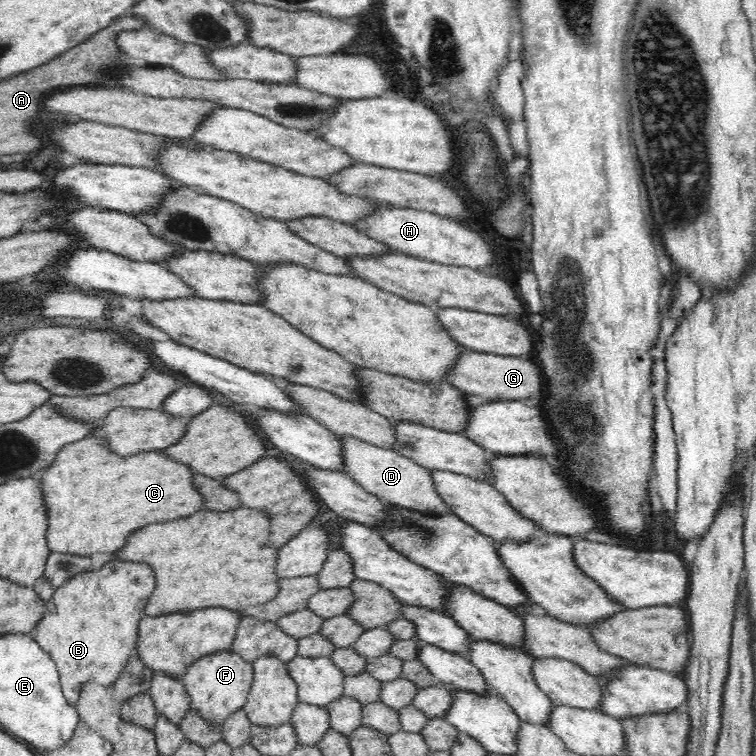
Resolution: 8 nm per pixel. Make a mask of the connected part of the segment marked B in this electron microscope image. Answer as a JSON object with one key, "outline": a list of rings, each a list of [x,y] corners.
{"outline":[[[109,561],[99,570],[86,571],[64,584],[61,584],[46,603],[46,611],[36,628],[31,632],[36,642],[44,649],[60,670],[60,684],[64,696],[69,703],[74,704],[80,696],[82,684],[94,680],[102,686],[113,685],[120,678],[122,668],[130,660],[132,652],[136,652],[138,642],[138,624],[144,614],[144,606],[148,602],[146,596],[152,594],[156,586],[156,574],[150,566],[142,562]]]}

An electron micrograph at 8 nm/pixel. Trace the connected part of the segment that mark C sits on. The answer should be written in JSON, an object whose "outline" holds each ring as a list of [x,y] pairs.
{"outline":[[[92,436],[82,438],[64,446],[54,462],[39,475],[44,493],[44,505],[48,515],[48,530],[46,530],[46,545],[54,553],[69,553],[89,557],[92,554],[116,553],[124,544],[126,538],[148,524],[162,524],[168,520],[186,518],[202,509],[204,498],[194,487],[192,478],[194,472],[190,466],[174,461],[162,451],[148,451],[126,457],[114,453],[108,447],[108,441],[102,437]]]}

